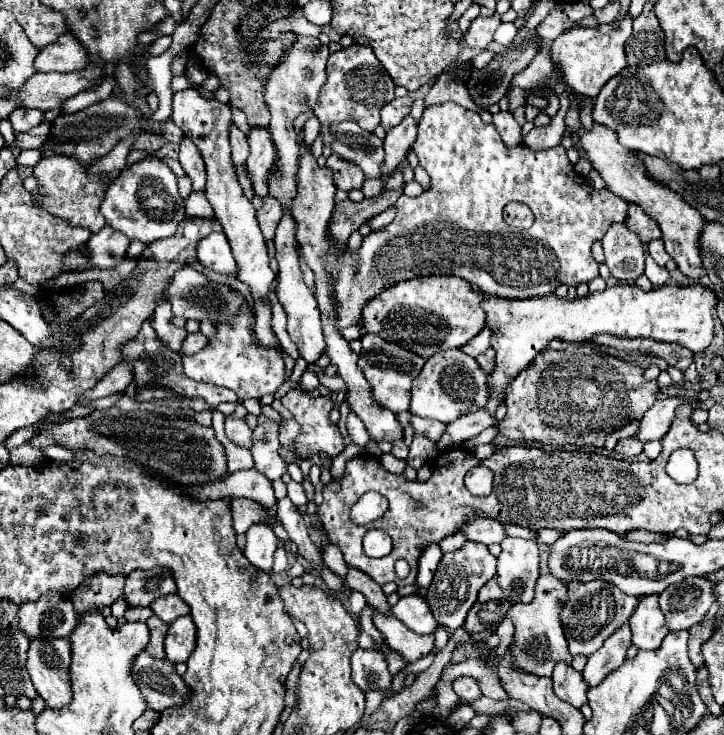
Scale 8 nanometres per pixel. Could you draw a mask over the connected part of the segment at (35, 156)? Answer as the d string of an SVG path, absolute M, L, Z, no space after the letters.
M28 149L28 151L20 151L20 155L16 157L20 167L34 167L34 163L42 157L40 149Z

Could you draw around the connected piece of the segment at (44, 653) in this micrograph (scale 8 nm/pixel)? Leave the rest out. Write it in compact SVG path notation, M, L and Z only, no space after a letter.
M66 637L30 639L26 669L36 693L48 707L60 709L72 701L70 691L70 641Z

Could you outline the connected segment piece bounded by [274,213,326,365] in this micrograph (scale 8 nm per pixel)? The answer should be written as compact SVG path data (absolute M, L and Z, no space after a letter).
M284 213L284 217L280 219L280 225L276 229L276 237L274 237L274 245L276 245L276 261L280 265L280 281L278 281L278 289L276 295L280 299L280 303L284 305L284 311L288 315L288 335L290 339L296 343L300 357L308 363L314 365L322 355L324 355L324 335L322 335L322 325L320 325L320 309L318 303L314 299L314 293L308 289L308 285L304 283L302 271L300 271L300 261L296 255L296 223L292 217L288 217Z

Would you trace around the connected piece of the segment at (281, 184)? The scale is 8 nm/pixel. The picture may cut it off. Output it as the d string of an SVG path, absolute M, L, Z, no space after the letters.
M296 35L296 41L292 49L286 53L286 57L274 67L266 89L264 97L270 107L272 119L270 119L270 133L272 133L273 142L278 149L278 169L270 175L268 179L268 193L274 195L280 205L288 205L292 197L296 195L296 163L300 157L300 147L296 141L296 131L294 131L294 119L300 113L312 111L318 99L318 93L326 81L326 59L328 59L328 47L322 45L316 37L302 37Z

